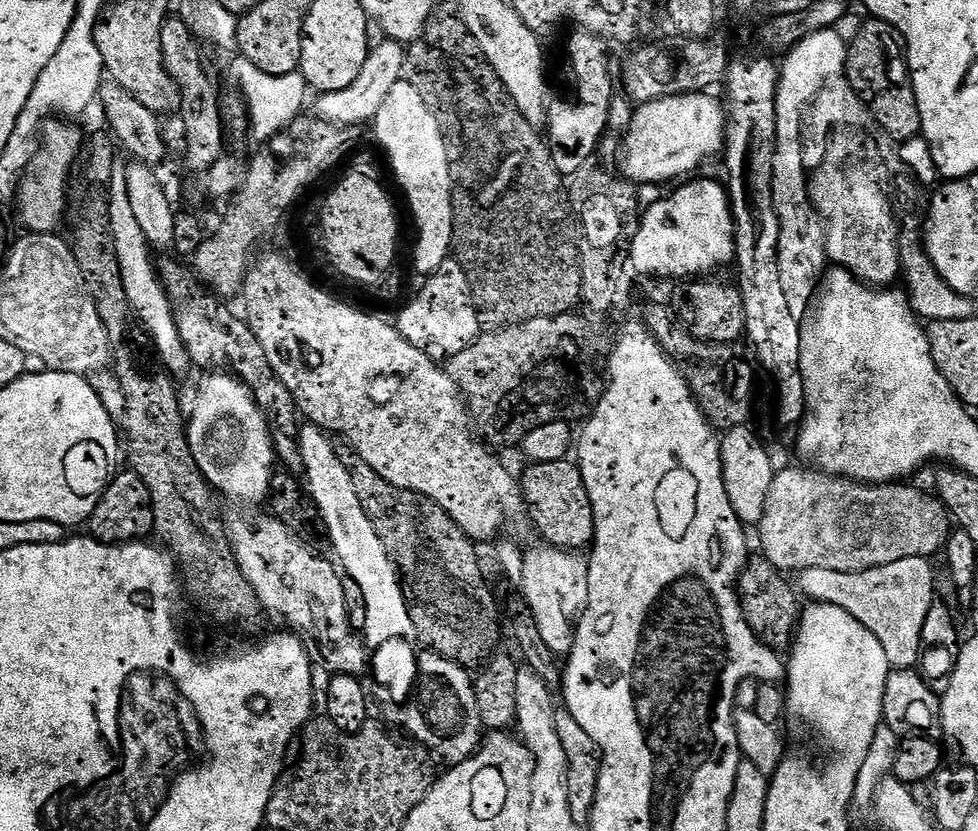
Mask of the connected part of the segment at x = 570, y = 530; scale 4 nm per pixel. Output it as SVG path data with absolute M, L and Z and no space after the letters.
M565 458L541 464L529 463L522 476L522 504L532 515L543 539L553 548L584 550L596 539L594 514L590 506L590 494L586 494L586 482L582 482L579 463Z

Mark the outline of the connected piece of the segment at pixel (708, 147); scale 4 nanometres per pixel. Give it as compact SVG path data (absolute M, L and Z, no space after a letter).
M690 92L686 96L664 96L661 100L651 100L649 104L641 104L633 111L632 120L628 123L624 136L624 161L619 171L625 180L633 184L663 185L663 180L676 180L687 177L703 160L719 153L724 146L724 130L726 127L726 108L714 97L704 92Z

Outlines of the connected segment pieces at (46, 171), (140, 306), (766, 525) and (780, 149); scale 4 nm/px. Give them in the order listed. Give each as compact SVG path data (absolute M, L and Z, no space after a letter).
M45 123L42 129L42 153L35 159L35 170L25 175L18 193L20 216L24 219L25 229L33 233L55 233L64 216L64 207L68 204L68 175L72 172L72 163L82 156L80 132L68 124Z
M117 166L114 170L112 183L107 192L108 225L114 238L114 250L118 255L122 286L126 289L126 298L131 313L150 332L161 362L169 368L167 371L173 377L182 376L192 368L189 352L177 332L176 321L171 314L172 304L164 293L164 285L160 283L158 268L154 260L152 264L153 249L149 245L146 234L142 234L142 226L138 226L134 206L130 206L130 194L126 190L126 171L123 167Z
M780 468L776 473L776 477L770 482L770 494L766 494L766 510L763 518L760 519L758 531L764 539L764 544L768 548L772 548L771 563L776 566L780 564L789 564L795 570L803 570L809 567L821 568L822 570L838 570L839 572L865 572L866 570L874 570L878 566L890 566L890 562L902 562L902 558L925 558L935 557L935 552L945 547L948 543L948 537L954 531L954 520L950 515L947 506L935 495L924 497L916 488L907 488L907 483L893 482L891 484L882 484L873 486L863 482L857 482L851 478L834 477L827 475L819 470L811 470L807 472L804 468Z
M836 28L818 30L818 34L810 34L802 38L783 57L779 65L780 85L776 91L776 149L772 155L774 174L772 175L772 189L774 190L774 210L778 214L780 233L778 234L778 270L782 274L782 291L786 294L786 306L790 306L792 315L803 317L804 311L809 311L814 297L822 283L822 277L829 263L828 247L824 241L824 222L816 209L812 207L810 195L810 176L802 160L802 134L800 120L809 105L827 84L831 84L843 73L844 63L848 57L848 44L839 36Z

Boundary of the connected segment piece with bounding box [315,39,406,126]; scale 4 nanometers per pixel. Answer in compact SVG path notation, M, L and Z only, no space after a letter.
M386 39L382 46L368 53L362 74L358 74L358 78L354 78L346 90L325 92L315 97L316 112L320 115L317 117L323 123L337 126L364 126L367 120L368 123L375 121L382 102L386 100L386 94L390 94L390 90L394 90L396 83L403 77L405 51L405 45Z

